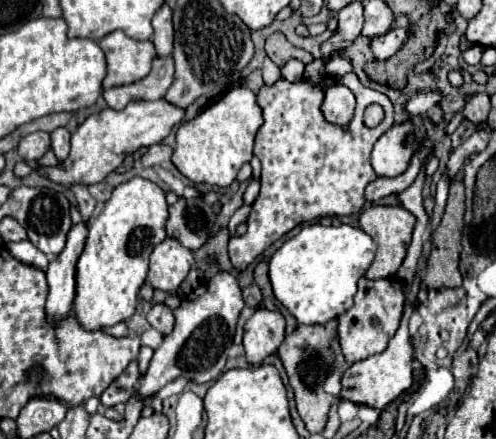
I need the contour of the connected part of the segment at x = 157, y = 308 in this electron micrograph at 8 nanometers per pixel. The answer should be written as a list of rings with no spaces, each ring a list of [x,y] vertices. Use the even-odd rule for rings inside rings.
[[[154,304],[148,314],[146,314],[148,322],[152,328],[156,328],[160,334],[170,334],[174,328],[174,314],[166,304]]]

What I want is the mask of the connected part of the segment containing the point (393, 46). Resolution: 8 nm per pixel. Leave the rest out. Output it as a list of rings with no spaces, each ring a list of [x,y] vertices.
[[[394,28],[382,36],[376,36],[370,40],[370,48],[376,60],[388,60],[392,54],[396,54],[406,40],[406,30],[404,28]]]

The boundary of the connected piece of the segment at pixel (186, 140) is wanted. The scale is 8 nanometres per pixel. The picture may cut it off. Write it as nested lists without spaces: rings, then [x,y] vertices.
[[[246,86],[232,88],[218,102],[204,108],[196,118],[178,128],[172,164],[194,184],[206,182],[226,188],[236,180],[242,164],[250,162],[254,136],[260,126],[262,110],[256,104],[256,94]]]

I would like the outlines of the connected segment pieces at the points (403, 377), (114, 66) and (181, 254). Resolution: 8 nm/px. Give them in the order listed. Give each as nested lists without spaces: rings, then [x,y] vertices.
[[[420,272],[416,274],[416,280],[412,284],[412,292],[406,295],[406,302],[408,305],[404,308],[404,313],[401,318],[400,328],[394,334],[394,338],[388,342],[386,350],[380,354],[372,354],[356,364],[352,364],[340,384],[342,384],[342,392],[340,398],[342,400],[352,400],[356,404],[366,404],[370,408],[386,408],[394,398],[398,398],[406,388],[412,386],[412,368],[410,368],[410,360],[412,360],[412,344],[410,344],[410,334],[408,330],[408,322],[415,310],[415,303],[420,285]]]
[[[122,30],[106,34],[98,44],[106,54],[108,64],[108,74],[102,82],[104,90],[142,80],[150,72],[152,58],[156,56],[150,40],[132,40]]]
[[[166,238],[150,254],[148,282],[158,290],[172,292],[188,276],[192,264],[192,252],[184,248],[176,238]]]

